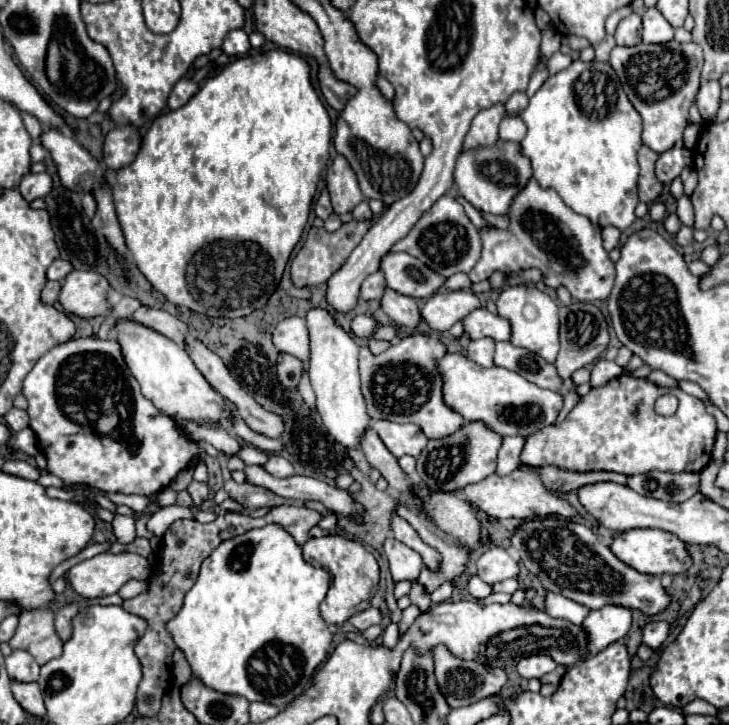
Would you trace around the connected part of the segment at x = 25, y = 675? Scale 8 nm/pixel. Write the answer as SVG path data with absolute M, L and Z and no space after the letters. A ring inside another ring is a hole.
M14 650L6 656L6 670L8 676L18 682L36 682L36 676L40 674L40 666L26 650Z

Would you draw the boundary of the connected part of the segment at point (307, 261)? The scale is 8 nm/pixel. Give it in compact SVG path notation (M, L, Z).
M348 222L348 224L342 224L340 230L336 232L326 232L324 228L310 228L308 236L306 236L306 242L302 246L302 250L296 254L296 258L292 260L290 264L290 276L292 276L292 282L302 288L302 286L318 286L318 284L324 284L344 262L346 258L350 256L350 252L360 244L362 236L366 234L366 230L370 228L370 222L364 224L364 222Z

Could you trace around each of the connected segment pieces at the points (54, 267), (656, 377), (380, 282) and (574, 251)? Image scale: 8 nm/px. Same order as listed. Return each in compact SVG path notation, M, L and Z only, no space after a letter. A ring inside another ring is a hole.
M58 258L58 260L54 260L54 262L50 264L50 268L48 268L48 278L50 278L50 280L64 280L72 270L74 270L74 266L72 266L68 260Z
M652 370L650 376L648 376L648 380L654 382L654 384L658 384L658 386L664 386L664 388L674 388L674 386L678 386L678 382L676 382L674 378L670 378L668 374L664 374L664 372L660 372L660 370Z
M378 270L378 272L370 274L370 276L362 282L362 288L360 288L360 298L362 298L362 300L380 300L384 286L386 286L384 274Z
M534 178L512 198L508 208L508 228L480 228L482 256L470 272L472 282L490 278L492 272L518 272L538 268L542 282L550 288L564 286L574 300L606 300L614 284L614 262L602 244L602 228L586 216L568 208L556 190L542 188Z

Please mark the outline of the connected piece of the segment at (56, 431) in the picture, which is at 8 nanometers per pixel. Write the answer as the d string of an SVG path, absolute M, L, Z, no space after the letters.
M88 336L50 348L24 378L22 394L28 400L30 428L36 432L40 450L48 460L48 472L68 484L80 482L106 492L150 496L166 488L200 450L196 442L180 434L170 416L164 416L150 400L142 396L140 384L128 370L116 340Z

